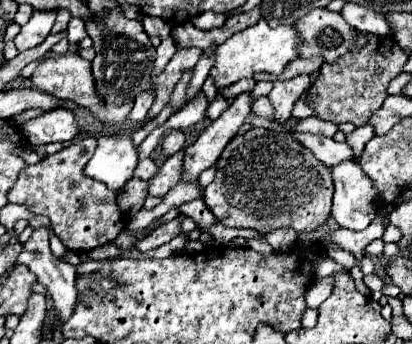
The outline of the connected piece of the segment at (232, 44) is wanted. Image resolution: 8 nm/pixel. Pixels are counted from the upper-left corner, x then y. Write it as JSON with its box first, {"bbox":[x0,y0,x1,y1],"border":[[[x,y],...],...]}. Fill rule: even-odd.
{"bbox":[209,19,299,89],"border":[[[261,19],[257,25],[251,25],[239,33],[235,33],[231,39],[227,39],[223,45],[217,45],[213,51],[213,69],[209,71],[209,77],[213,77],[217,89],[225,89],[239,79],[247,77],[251,79],[253,75],[265,71],[265,73],[275,73],[279,75],[283,67],[297,59],[295,47],[299,45],[297,31],[291,25],[279,25],[277,29],[271,29],[265,19]]]}

